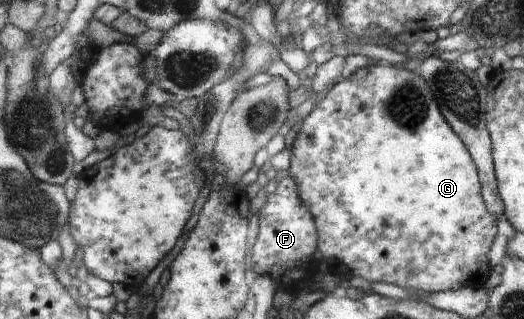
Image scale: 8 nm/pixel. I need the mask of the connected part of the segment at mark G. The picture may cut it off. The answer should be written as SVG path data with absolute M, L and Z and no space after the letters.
M377 61L375 65L366 65L350 78L334 84L321 102L301 121L300 132L292 145L288 169L290 176L298 183L298 191L303 202L314 215L318 229L319 252L323 254L325 260L331 261L332 264L338 262L345 264L355 276L365 278L369 283L386 282L415 292L427 293L471 286L479 270L483 270L483 266L491 266L491 250L495 250L495 242L499 242L499 218L485 204L479 173L467 147L453 132L441 113L441 108L437 108L431 86L421 75L405 68L395 68L389 63L382 66Z

